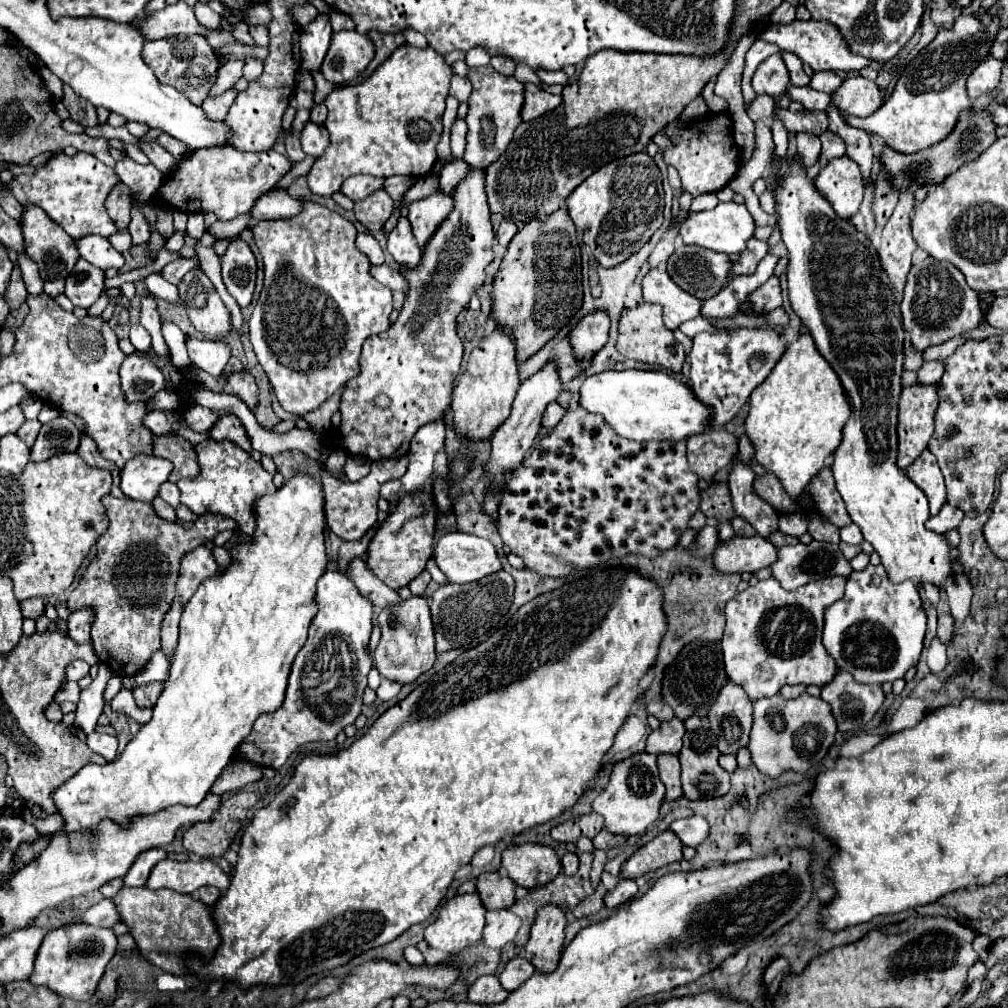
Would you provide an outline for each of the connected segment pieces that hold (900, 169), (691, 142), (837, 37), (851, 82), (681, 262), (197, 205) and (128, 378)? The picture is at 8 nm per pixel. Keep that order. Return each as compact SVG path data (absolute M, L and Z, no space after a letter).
M964 110L954 126L954 130L938 144L918 150L914 154L900 154L888 146L884 146L884 150L880 154L876 154L876 160L880 162L882 170L888 174L892 190L896 192L904 192L908 188L916 186L932 186L932 184L942 184L950 172L954 174L954 170L958 170L960 166L964 166L970 160L976 160L988 146L992 146L998 140L996 136L996 124L992 120L992 112L988 110Z
M710 112L706 118L690 124L680 120L672 122L666 126L666 136L672 140L672 146L662 152L664 162L678 170L682 188L692 196L722 190L740 170L742 154L740 146L734 142L734 122L728 112Z
M796 20L794 24L786 24L786 26L770 24L760 34L760 38L766 40L766 42L776 44L782 52L794 52L804 64L810 64L814 72L818 72L818 70L852 72L852 70L862 70L862 68L870 66L870 60L860 56L860 54L854 54L850 50L850 46L846 44L842 32L838 28L834 28L834 24L824 22L824 20L808 20L808 22Z
M862 76L846 78L842 86L832 94L832 100L846 114L860 116L860 118L874 114L884 102L882 92L876 86L876 82Z
M678 244L668 260L668 274L680 288L706 300L722 290L730 266L732 262L726 254Z
M232 146L202 148L178 162L174 174L164 180L156 196L162 196L170 208L180 212L214 212L218 220L232 220L246 214L252 204L274 188L290 168L290 160L276 150L254 154L240 152Z
M140 354L126 356L120 368L120 380L122 390L126 392L126 400L130 402L148 402L158 390L164 388L164 376L160 368Z

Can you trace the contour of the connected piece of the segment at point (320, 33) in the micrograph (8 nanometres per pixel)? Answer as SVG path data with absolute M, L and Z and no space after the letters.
M318 16L314 22L302 28L300 32L300 54L302 54L302 68L308 72L318 72L332 38L330 20L326 16Z

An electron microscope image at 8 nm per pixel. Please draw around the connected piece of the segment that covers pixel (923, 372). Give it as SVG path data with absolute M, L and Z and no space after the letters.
M942 360L924 362L922 368L918 370L918 382L920 384L934 384L936 380L940 380L942 374L944 374L944 362Z

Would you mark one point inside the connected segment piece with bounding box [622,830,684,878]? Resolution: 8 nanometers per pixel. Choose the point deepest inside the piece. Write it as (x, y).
(666, 848)

